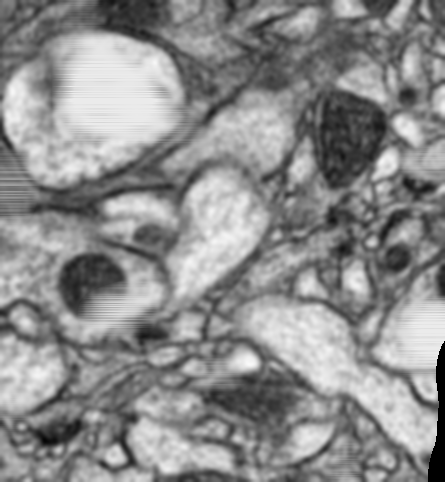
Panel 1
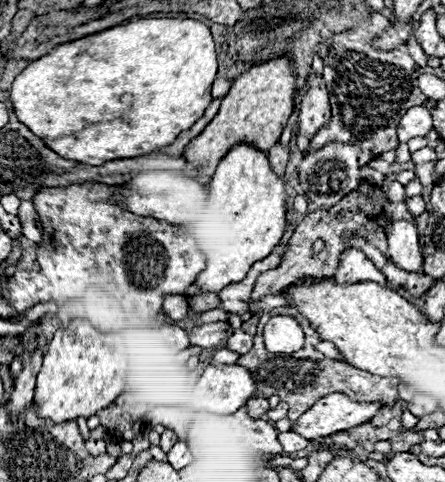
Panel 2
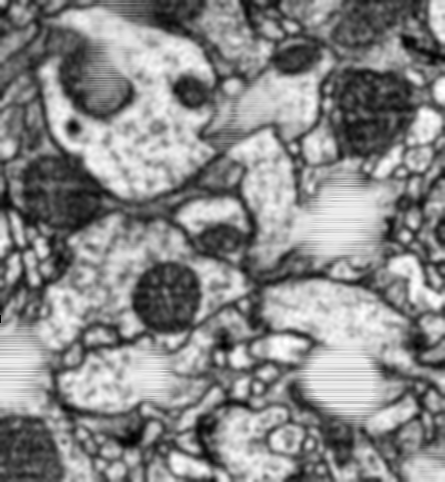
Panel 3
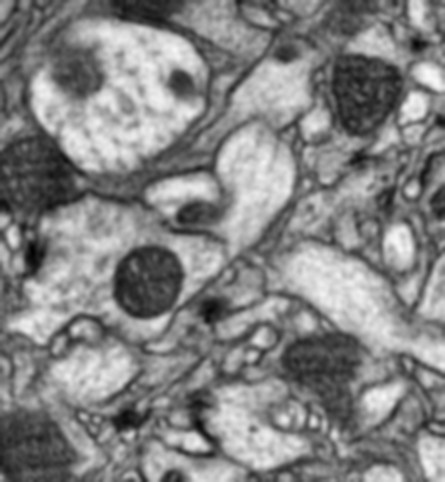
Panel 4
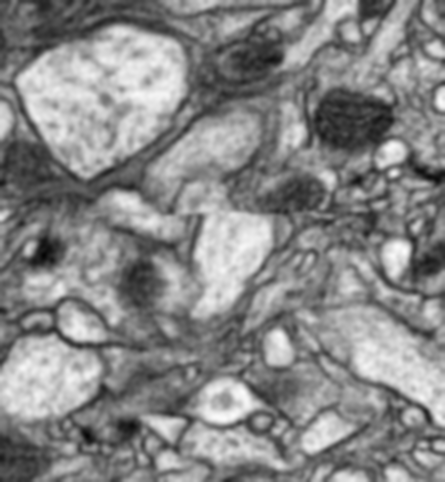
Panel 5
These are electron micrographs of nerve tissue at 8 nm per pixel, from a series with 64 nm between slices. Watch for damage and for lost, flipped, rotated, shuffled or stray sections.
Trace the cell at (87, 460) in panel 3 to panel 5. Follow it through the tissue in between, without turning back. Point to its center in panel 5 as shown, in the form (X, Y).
(2, 461)

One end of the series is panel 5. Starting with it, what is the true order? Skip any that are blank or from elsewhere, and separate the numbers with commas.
5, 2, 1, 4, 3

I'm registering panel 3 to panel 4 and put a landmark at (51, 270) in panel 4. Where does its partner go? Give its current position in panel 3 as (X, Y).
(76, 278)

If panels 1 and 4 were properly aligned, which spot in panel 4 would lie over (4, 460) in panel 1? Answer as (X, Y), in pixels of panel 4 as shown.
(86, 454)

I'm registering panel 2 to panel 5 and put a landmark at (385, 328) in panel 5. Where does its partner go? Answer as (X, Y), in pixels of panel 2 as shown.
(398, 317)

